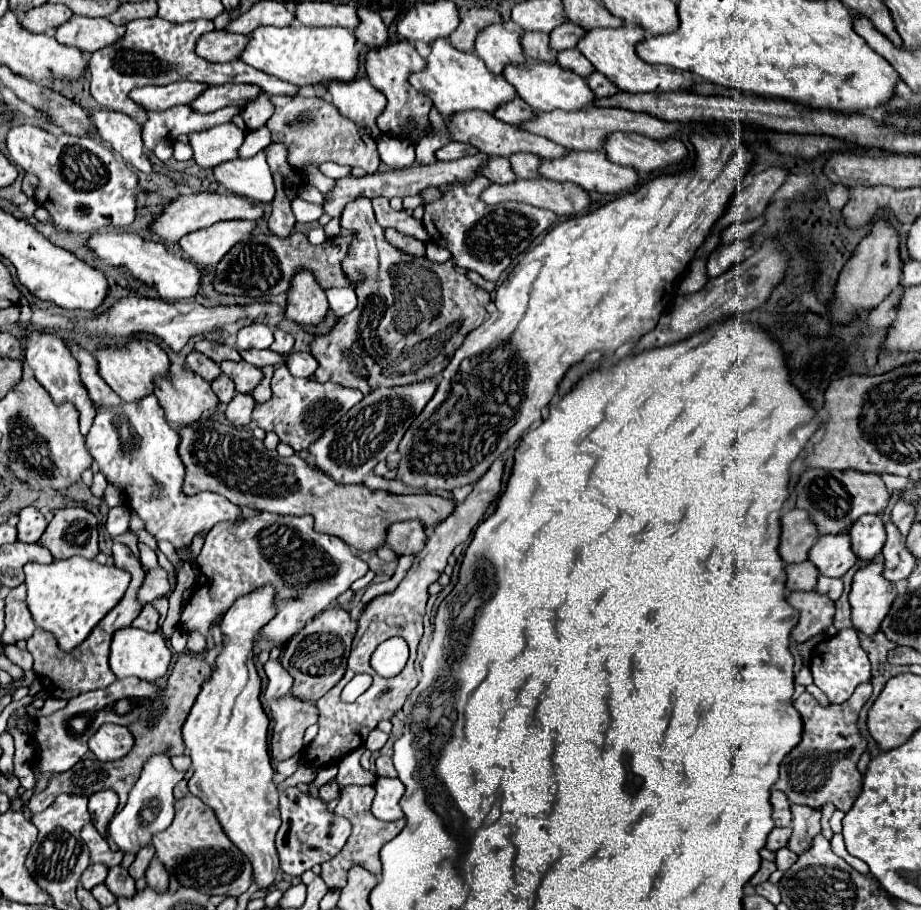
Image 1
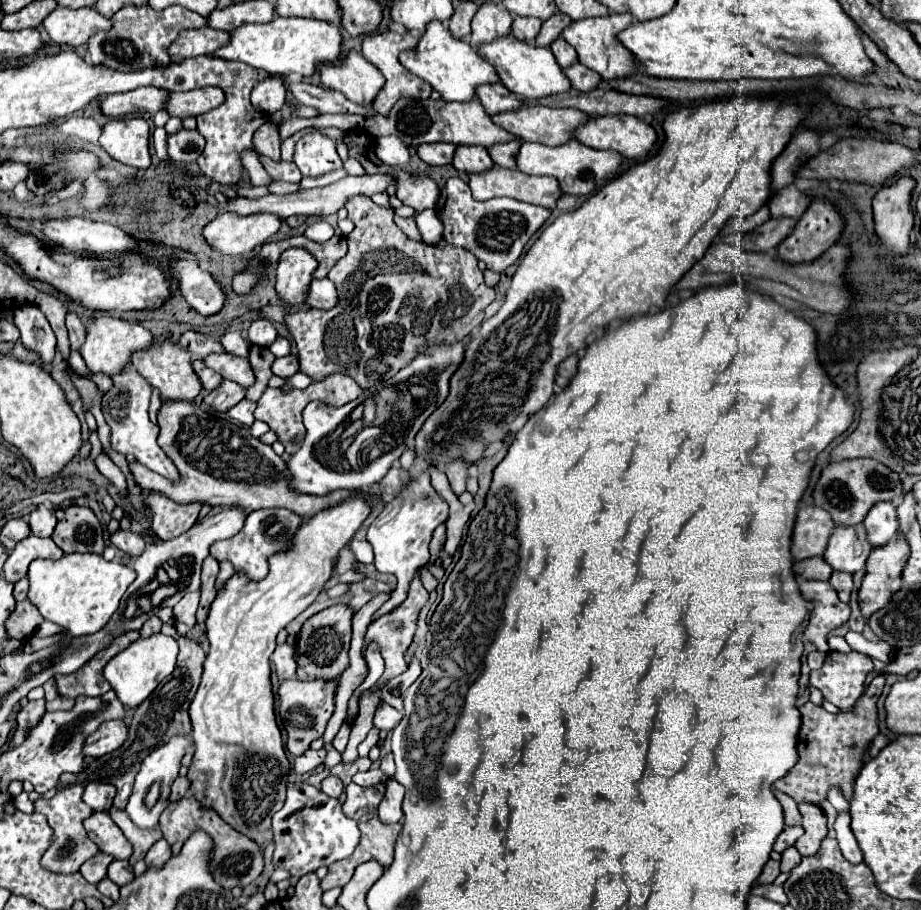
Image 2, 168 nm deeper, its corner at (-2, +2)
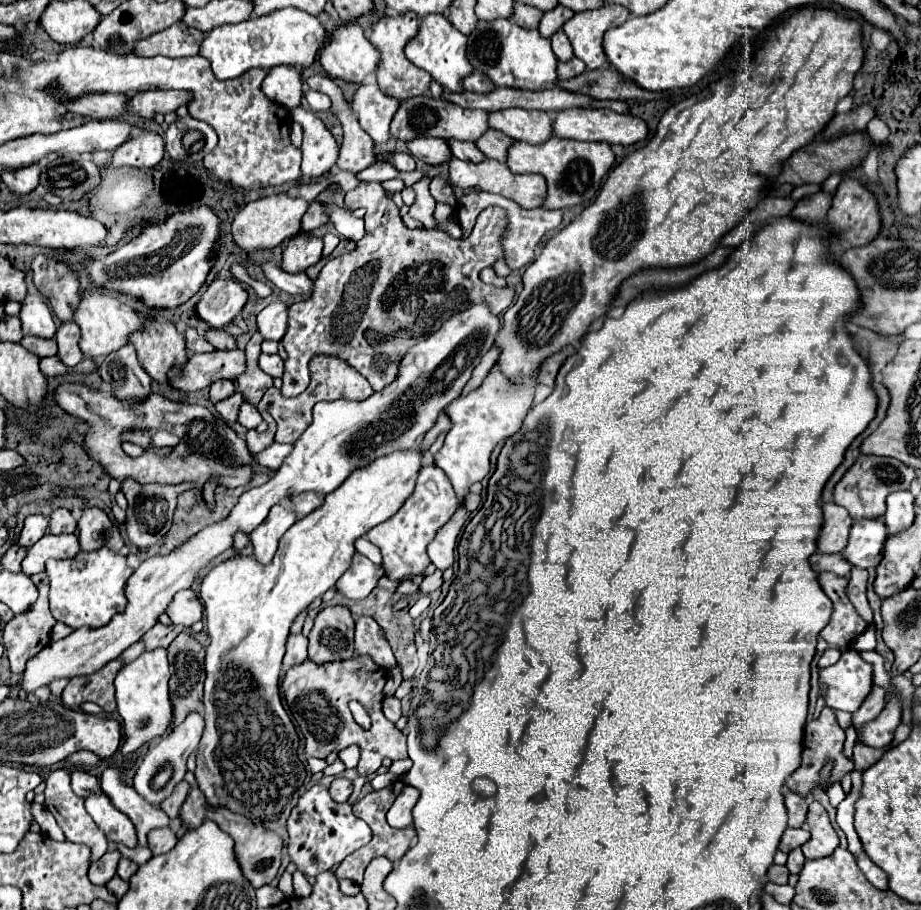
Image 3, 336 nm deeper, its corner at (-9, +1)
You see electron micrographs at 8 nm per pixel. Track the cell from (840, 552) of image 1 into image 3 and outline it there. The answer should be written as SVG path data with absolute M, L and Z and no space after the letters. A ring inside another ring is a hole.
M883 518L857 520L851 528L849 544L841 552L843 558L857 568L871 568L881 562L883 544L887 540L887 528Z

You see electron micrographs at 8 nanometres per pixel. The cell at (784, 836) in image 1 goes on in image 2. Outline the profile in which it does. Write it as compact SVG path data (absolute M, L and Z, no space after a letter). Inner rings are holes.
M796 825L796 827L784 827L784 831L782 831L782 833L778 835L778 839L774 841L774 851L782 853L786 847L794 845L796 839L798 839L802 833L804 833L804 831L802 831L800 825Z

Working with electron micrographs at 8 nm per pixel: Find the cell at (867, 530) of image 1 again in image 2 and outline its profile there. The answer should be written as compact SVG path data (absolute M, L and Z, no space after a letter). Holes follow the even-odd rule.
M892 503L874 505L864 517L862 525L866 527L866 537L872 547L882 547L894 539L896 533L896 507Z

